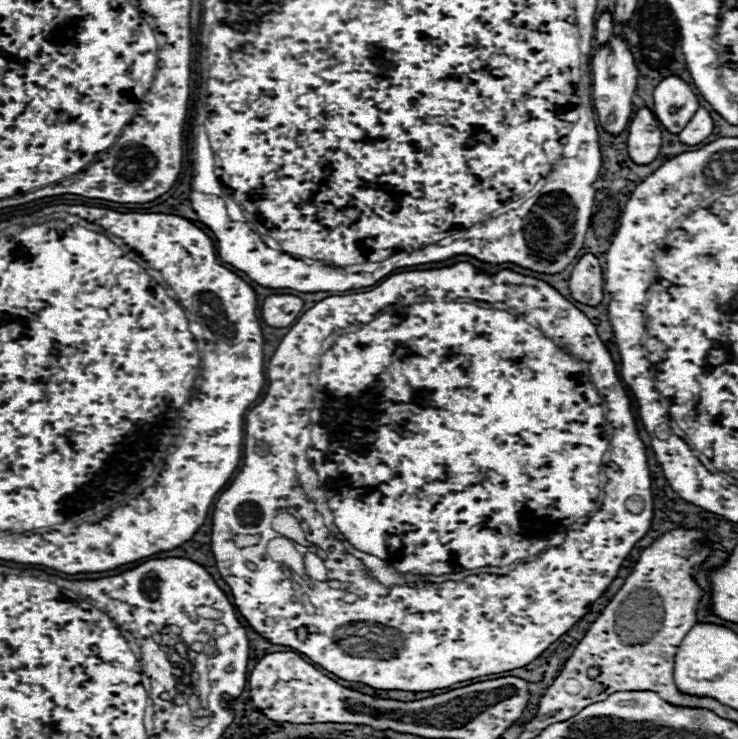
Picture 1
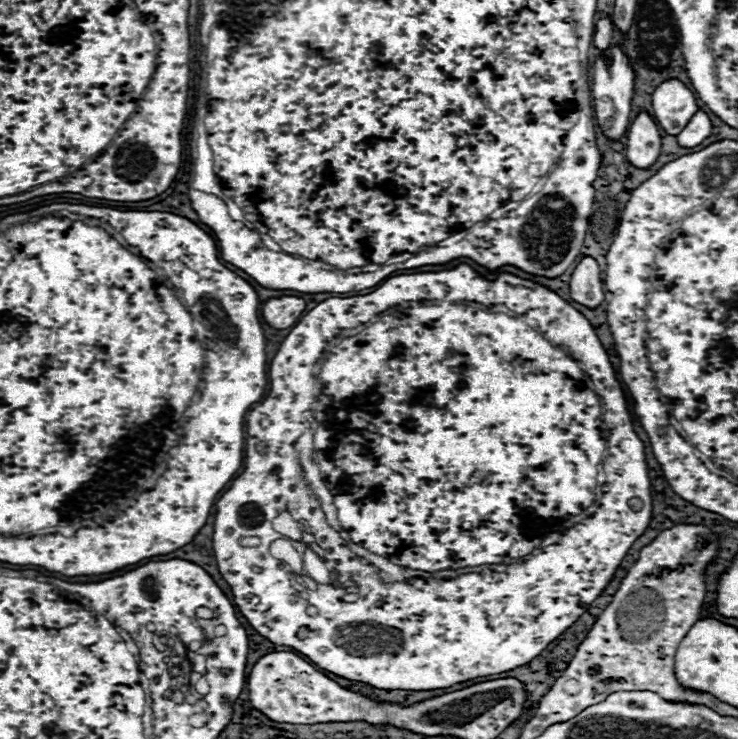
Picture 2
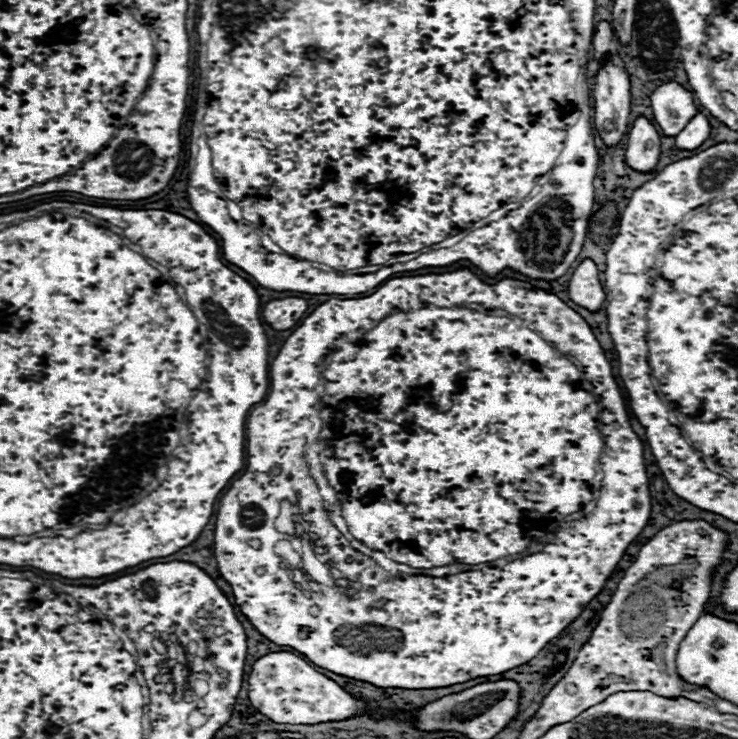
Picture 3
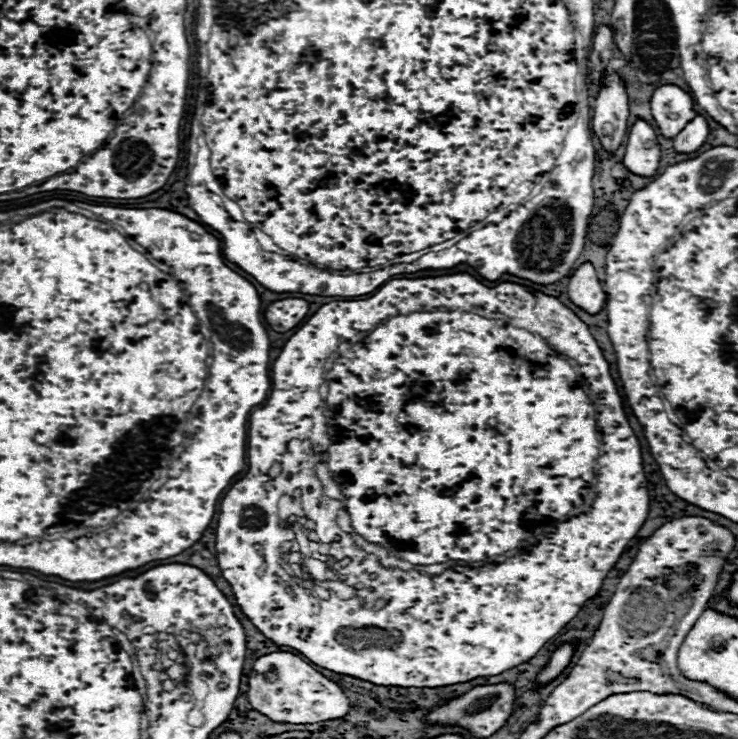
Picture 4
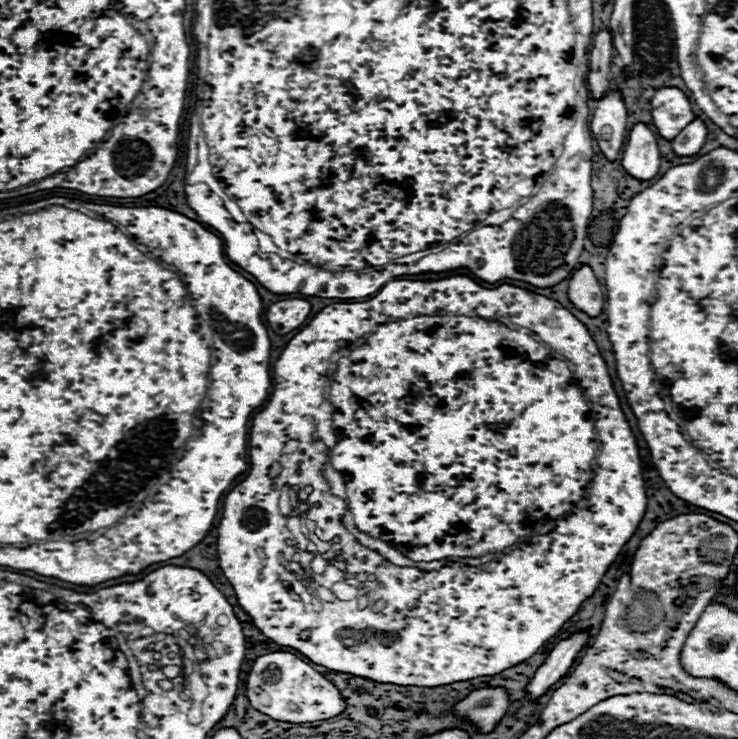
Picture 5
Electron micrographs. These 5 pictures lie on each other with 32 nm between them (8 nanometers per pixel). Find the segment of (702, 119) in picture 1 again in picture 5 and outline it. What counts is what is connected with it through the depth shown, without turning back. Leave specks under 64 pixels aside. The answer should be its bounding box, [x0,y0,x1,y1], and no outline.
[672,120,706,156]

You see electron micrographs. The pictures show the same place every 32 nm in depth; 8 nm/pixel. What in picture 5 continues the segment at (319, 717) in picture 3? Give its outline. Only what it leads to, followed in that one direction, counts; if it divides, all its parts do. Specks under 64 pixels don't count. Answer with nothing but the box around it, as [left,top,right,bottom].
[248,652,344,722]

